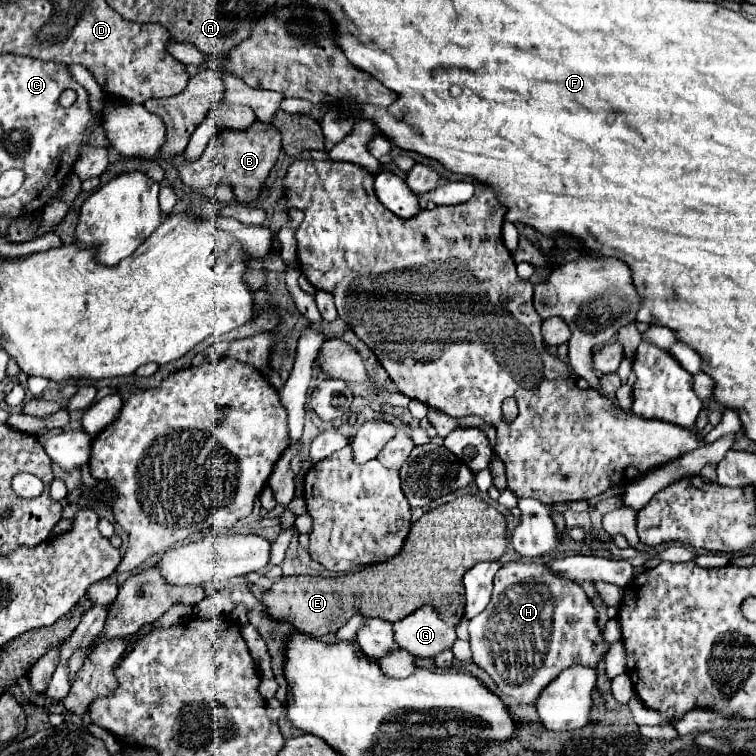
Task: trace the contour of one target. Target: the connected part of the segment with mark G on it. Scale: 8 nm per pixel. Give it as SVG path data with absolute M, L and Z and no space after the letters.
M423 606L407 618L393 624L395 642L399 648L413 656L437 656L445 648L451 648L457 640L455 628L447 626L433 606Z

